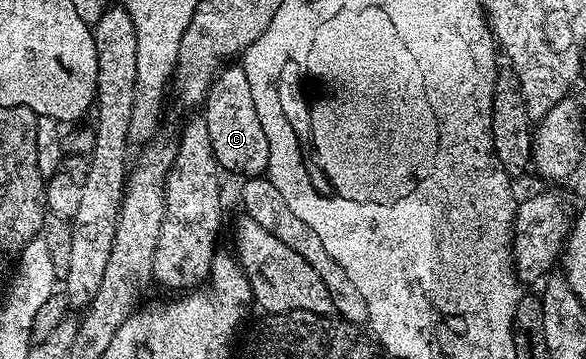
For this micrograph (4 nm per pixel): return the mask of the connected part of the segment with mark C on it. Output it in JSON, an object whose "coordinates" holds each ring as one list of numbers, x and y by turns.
{"coordinates":[[231,63,220,69,219,76,207,93,201,119,209,127,209,143,213,143,213,155,224,174,236,173,239,179,262,177,269,167,269,143,261,119,257,119,257,107,253,107,253,91,249,91,249,79,245,79,242,64]]}

